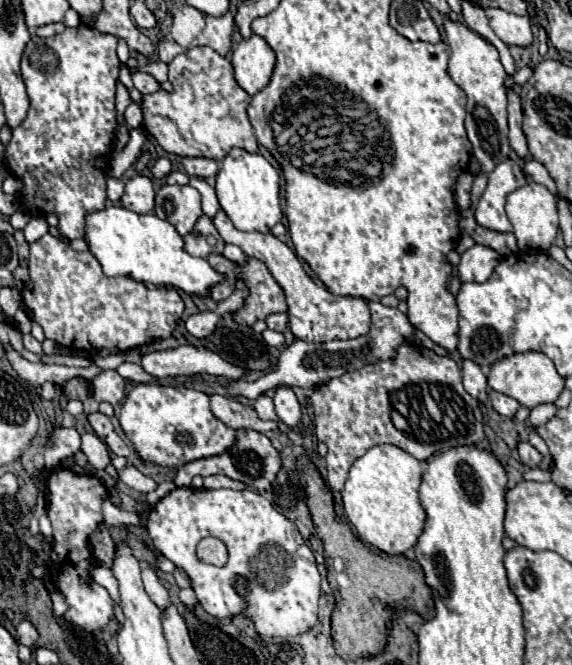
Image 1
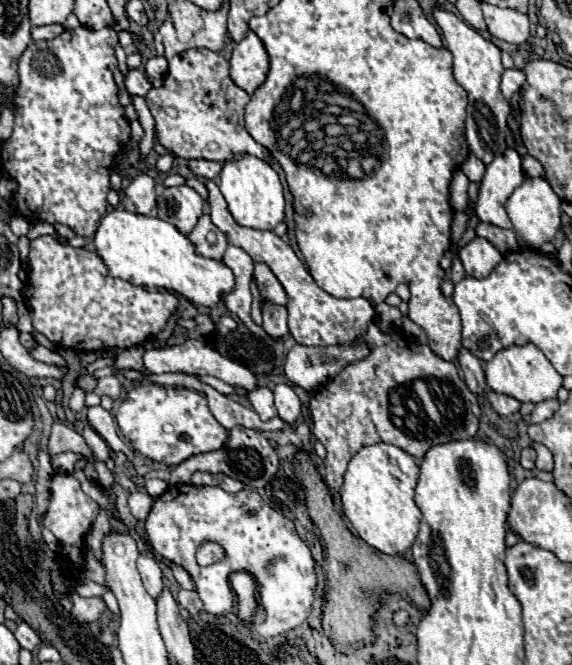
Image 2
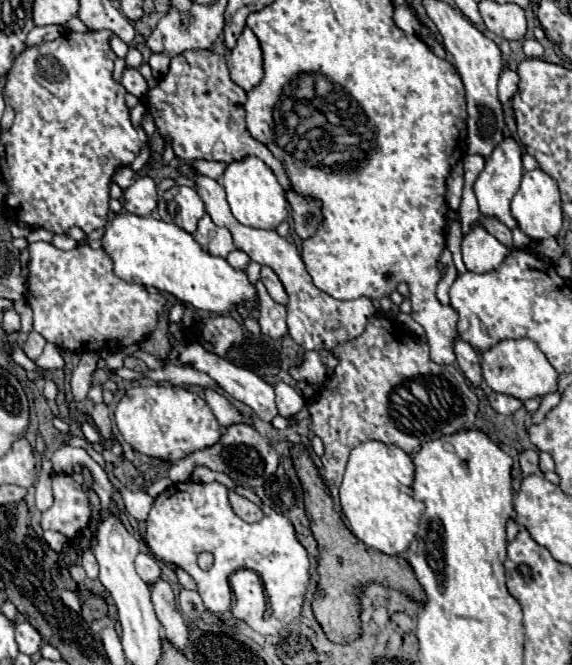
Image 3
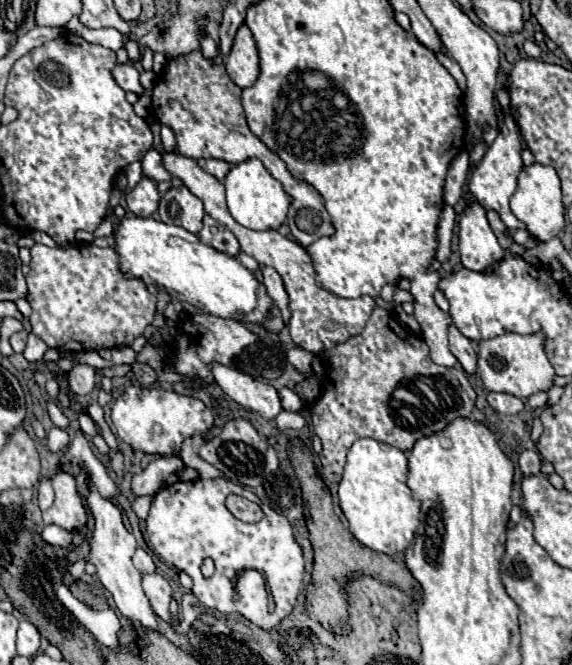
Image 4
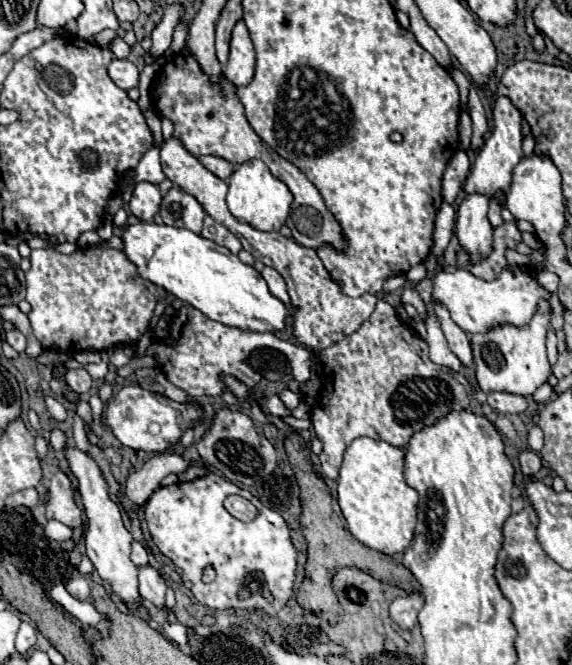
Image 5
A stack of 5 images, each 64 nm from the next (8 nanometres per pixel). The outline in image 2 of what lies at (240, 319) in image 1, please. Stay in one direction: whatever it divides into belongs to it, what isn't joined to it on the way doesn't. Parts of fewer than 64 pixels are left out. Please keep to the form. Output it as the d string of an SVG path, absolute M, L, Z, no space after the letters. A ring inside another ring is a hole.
M256 262L252 278L258 286L258 292L260 292L262 300L268 300L268 302L278 304L278 306L286 306L286 292L284 292L282 284L278 282L278 278L272 274L272 270L266 264Z

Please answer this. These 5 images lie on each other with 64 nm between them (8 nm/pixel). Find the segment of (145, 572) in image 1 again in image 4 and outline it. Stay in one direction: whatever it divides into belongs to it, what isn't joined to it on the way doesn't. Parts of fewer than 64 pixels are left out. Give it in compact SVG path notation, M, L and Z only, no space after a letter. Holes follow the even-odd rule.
M138 548L136 554L134 554L134 566L138 568L140 574L154 574L156 572L152 556L148 552L144 552L142 548Z

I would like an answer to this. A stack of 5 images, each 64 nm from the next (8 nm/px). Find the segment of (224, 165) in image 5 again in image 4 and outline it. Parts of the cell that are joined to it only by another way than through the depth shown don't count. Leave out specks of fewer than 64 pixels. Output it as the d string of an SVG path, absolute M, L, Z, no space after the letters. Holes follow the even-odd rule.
M210 158L210 160L198 160L198 166L204 170L204 172L208 172L208 174L212 174L214 178L218 178L218 180L222 180L226 174L228 174L228 168L230 168L230 164L228 162L224 162L224 160L214 160L214 158Z

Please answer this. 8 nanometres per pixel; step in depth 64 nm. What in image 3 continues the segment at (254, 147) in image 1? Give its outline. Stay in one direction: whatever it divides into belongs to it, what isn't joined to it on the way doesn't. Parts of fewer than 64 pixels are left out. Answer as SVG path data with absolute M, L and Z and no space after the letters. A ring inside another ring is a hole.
M188 50L170 60L170 70L166 78L158 84L160 92L152 92L146 98L148 112L154 116L156 128L160 136L172 144L172 150L182 160L216 160L216 162L234 162L242 160L244 156L256 156L262 162L266 162L268 168L278 176L284 190L288 190L288 202L292 206L294 214L294 228L300 238L308 238L316 232L322 212L320 202L314 202L310 198L304 198L296 194L290 186L290 180L284 172L284 166L280 160L272 156L272 152L254 140L244 124L244 102L246 92L234 84L228 76L226 58L212 52L212 50Z

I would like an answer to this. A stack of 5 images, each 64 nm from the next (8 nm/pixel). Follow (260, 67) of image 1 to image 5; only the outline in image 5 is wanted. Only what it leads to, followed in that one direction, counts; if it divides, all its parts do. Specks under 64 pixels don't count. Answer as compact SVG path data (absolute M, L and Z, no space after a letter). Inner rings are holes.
M240 20L232 32L230 42L230 58L224 68L224 76L236 86L248 86L254 78L256 52L250 40L250 32L246 24Z

